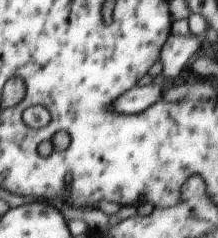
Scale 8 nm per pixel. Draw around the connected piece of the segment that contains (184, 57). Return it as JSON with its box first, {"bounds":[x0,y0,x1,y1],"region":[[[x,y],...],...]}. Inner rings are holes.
{"bounds":[162,34,202,83],"region":[[[189,34],[174,35],[166,41],[162,51],[162,73],[167,83],[172,83],[179,73],[186,69],[191,61],[197,57],[197,51],[201,48],[202,40],[199,36]]]}

